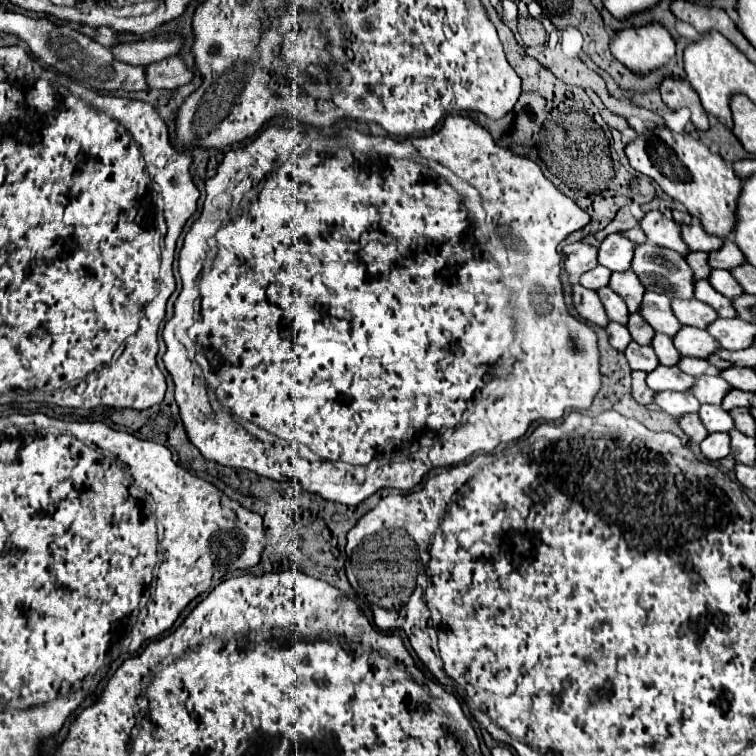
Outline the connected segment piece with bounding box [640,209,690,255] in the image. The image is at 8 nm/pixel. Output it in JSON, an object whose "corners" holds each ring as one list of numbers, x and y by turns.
{"corners":[[658,209,648,211,642,219,640,219,640,227,646,233,648,241,660,247,668,247,678,251,680,255,690,253,690,249,684,245,682,237,680,237,680,225,674,223,672,217,660,213]]}

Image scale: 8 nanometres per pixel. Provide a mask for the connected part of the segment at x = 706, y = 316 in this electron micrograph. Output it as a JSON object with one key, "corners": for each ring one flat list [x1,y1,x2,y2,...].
{"corners":[[672,299,672,311,682,325,692,325,698,329,706,329,706,325,718,317,710,305,698,299]]}

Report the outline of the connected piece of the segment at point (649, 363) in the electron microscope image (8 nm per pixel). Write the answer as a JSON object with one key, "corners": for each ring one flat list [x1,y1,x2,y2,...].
{"corners":[[630,343,626,349,624,349,624,355,630,363,632,369,640,369,640,371,654,371,658,367,658,359,656,359,656,353,654,349,648,345,648,347,642,347,638,343]]}

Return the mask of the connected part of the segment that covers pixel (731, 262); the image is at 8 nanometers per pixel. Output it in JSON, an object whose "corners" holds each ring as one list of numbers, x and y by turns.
{"corners":[[726,241,720,251,708,253,708,263,712,263,712,269,732,269,744,263,742,251,736,247,734,241]]}

